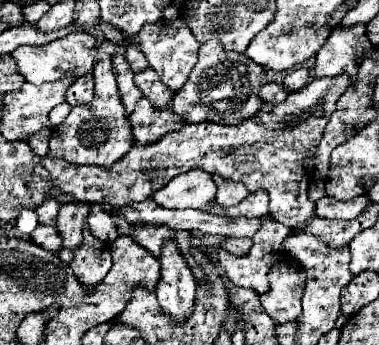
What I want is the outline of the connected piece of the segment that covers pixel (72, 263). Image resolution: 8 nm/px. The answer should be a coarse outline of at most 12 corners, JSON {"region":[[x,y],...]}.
{"region":[[89,228],[77,250],[59,250],[75,278],[93,290],[111,268],[109,244]]}

